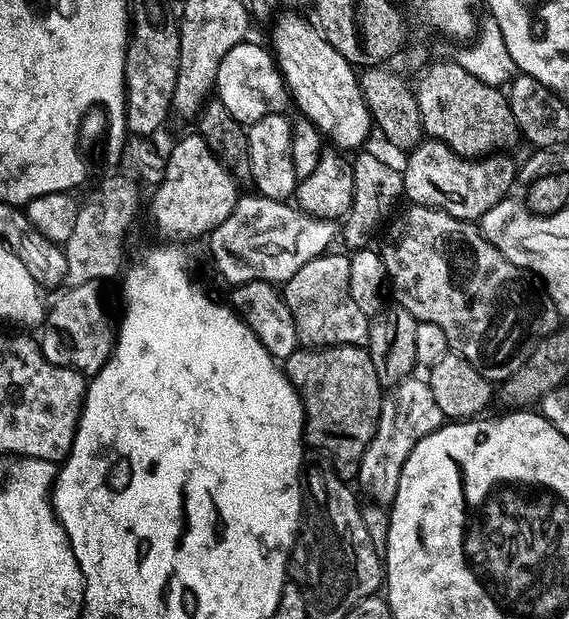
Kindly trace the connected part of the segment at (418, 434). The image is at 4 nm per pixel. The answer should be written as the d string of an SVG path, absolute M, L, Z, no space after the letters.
M409 377L389 388L382 400L382 412L376 425L376 433L358 462L356 483L362 486L369 502L374 505L389 505L394 502L396 489L400 485L400 469L404 469L404 461L408 461L408 453L428 433L437 431L443 426L444 417L440 413L440 405L436 405L436 397L432 397L432 389L425 378Z

